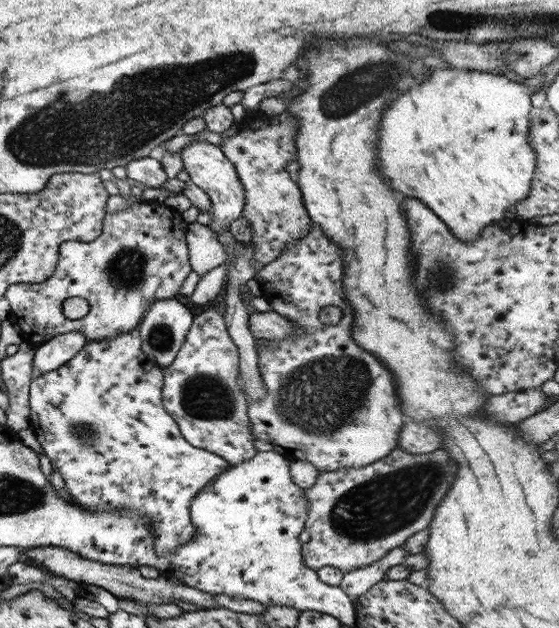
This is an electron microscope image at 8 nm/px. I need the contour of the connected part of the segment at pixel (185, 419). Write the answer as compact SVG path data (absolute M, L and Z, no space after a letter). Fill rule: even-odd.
M209 307L193 316L192 324L174 360L162 368L161 403L172 420L176 422L182 438L194 449L216 454L230 466L248 462L256 454L252 447L250 420L246 414L248 399L239 382L238 357L239 352L226 332L222 312L218 308Z

